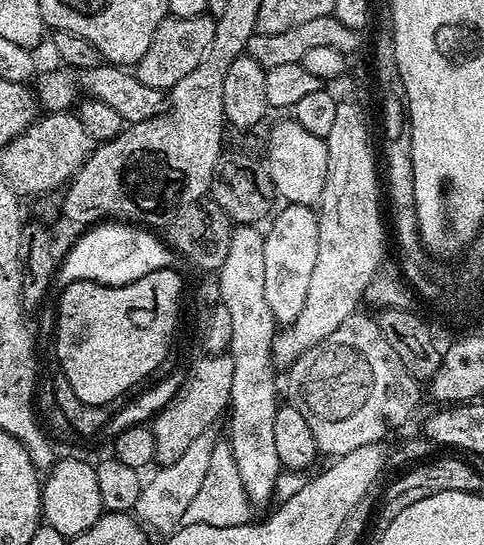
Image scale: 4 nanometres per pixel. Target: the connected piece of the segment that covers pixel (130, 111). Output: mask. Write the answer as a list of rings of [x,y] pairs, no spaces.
[[[99,64],[96,68],[79,70],[77,73],[69,68],[50,70],[42,79],[37,79],[36,98],[47,111],[66,112],[79,101],[78,86],[86,98],[95,98],[120,112],[123,123],[143,122],[159,113],[164,106],[163,91],[148,88],[148,84],[140,84],[137,73],[113,64]]]

